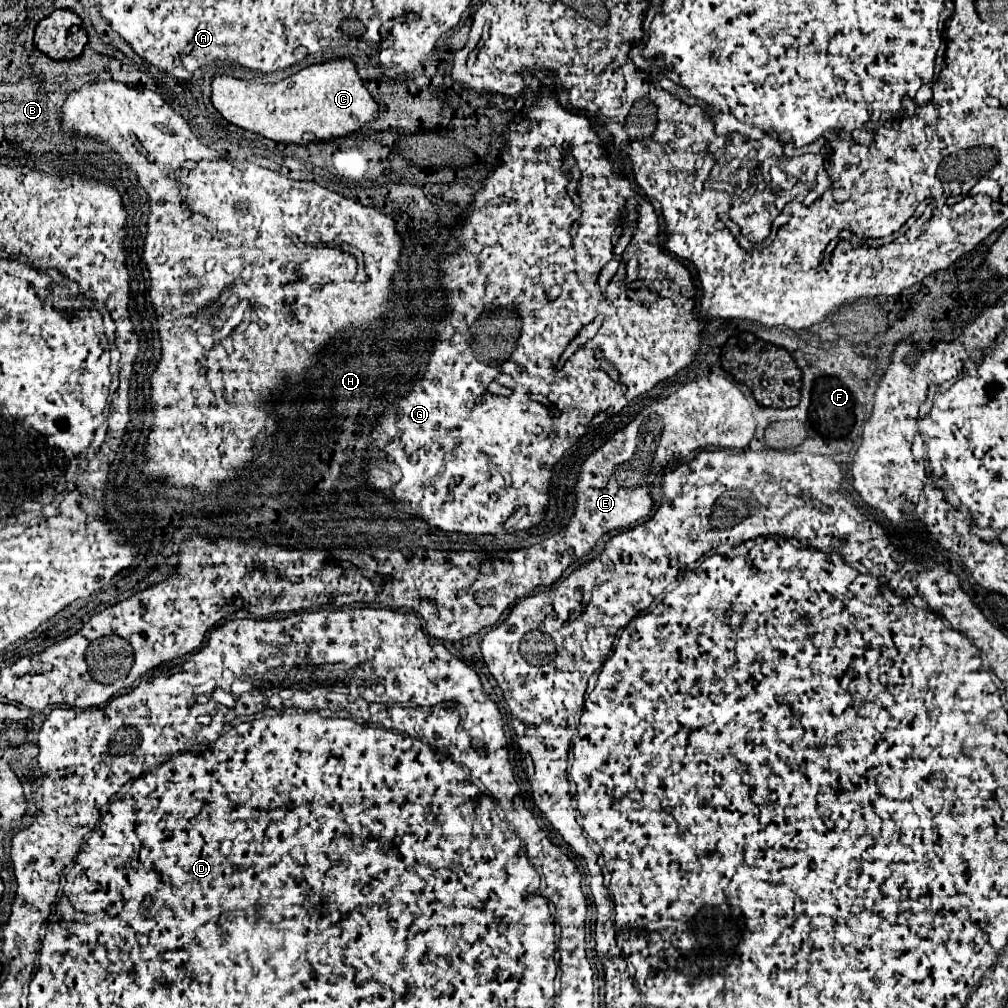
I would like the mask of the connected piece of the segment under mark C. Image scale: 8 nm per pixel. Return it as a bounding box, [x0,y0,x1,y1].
[213,59,379,143]

